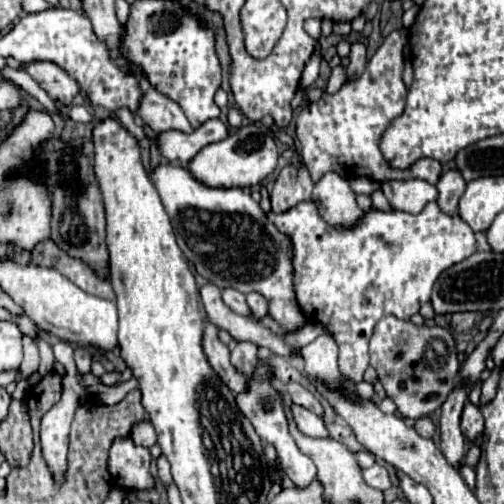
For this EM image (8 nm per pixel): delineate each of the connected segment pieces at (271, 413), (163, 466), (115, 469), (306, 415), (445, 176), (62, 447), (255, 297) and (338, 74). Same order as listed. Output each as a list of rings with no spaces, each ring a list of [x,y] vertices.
[[[260,361],[256,365],[254,373],[248,377],[246,391],[236,395],[236,405],[248,417],[248,421],[252,423],[252,427],[256,429],[260,439],[264,439],[268,445],[272,445],[276,449],[280,467],[292,479],[294,487],[304,489],[304,487],[308,487],[312,483],[312,479],[316,479],[316,465],[312,463],[312,459],[308,459],[308,455],[304,455],[296,447],[296,441],[292,439],[292,435],[288,431],[288,419],[286,419],[286,413],[284,413],[284,407],[282,407],[282,395],[274,385],[272,375],[274,375],[272,365],[268,365],[268,361]]]
[[[158,457],[156,467],[158,467],[158,479],[164,483],[164,487],[168,487],[172,483],[172,475],[170,475],[170,463],[166,461],[166,457]]]
[[[120,437],[110,447],[108,471],[116,485],[140,491],[152,489],[154,477],[150,475],[152,455],[146,447],[138,447],[130,437]]]
[[[292,403],[292,419],[304,435],[308,435],[308,437],[328,437],[324,421],[318,415],[314,415],[312,411],[308,411],[300,405],[294,405],[294,403]]]
[[[456,169],[442,173],[436,183],[436,189],[438,189],[438,207],[446,215],[458,215],[458,211],[456,211],[458,199],[462,197],[462,193],[466,189],[466,181],[462,179],[462,175]]]
[[[58,341],[54,345],[54,357],[58,363],[64,365],[66,373],[62,377],[64,383],[64,391],[60,401],[42,417],[42,425],[40,425],[40,443],[42,443],[42,455],[44,461],[48,465],[48,469],[52,471],[52,477],[56,479],[56,483],[64,483],[64,471],[66,471],[66,453],[68,453],[68,433],[70,433],[70,425],[74,419],[74,413],[80,405],[86,403],[86,391],[80,385],[80,375],[76,371],[76,363],[72,359],[72,345],[66,341]]]
[[[256,291],[248,293],[246,301],[248,301],[254,317],[264,317],[268,313],[268,299],[264,299],[260,293],[256,293]]]
[[[334,67],[332,69],[332,77],[330,77],[330,81],[328,81],[328,87],[326,87],[326,91],[328,93],[336,93],[342,85],[344,85],[344,81],[346,81],[346,69],[344,67]]]

